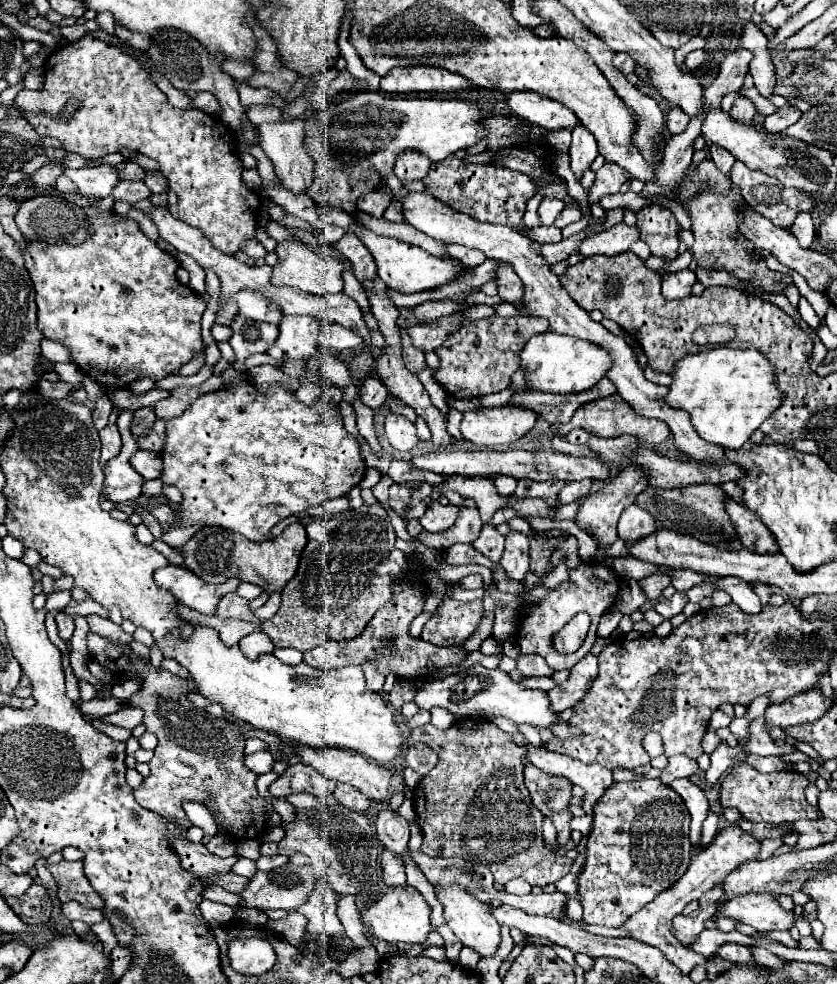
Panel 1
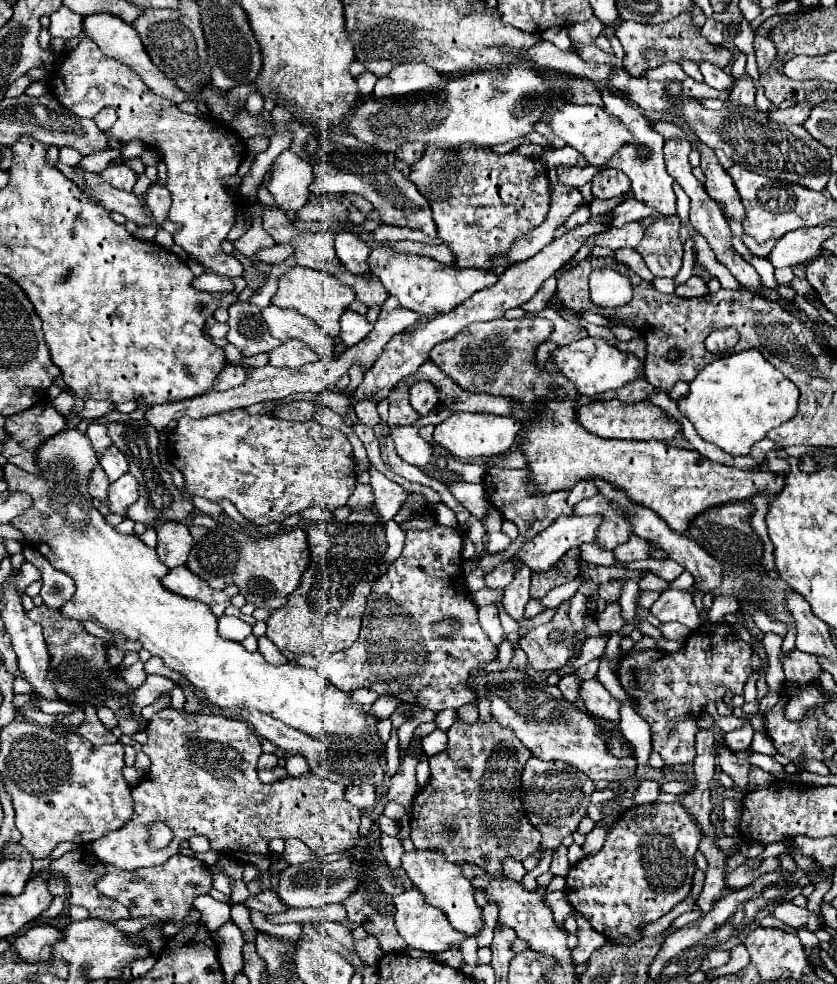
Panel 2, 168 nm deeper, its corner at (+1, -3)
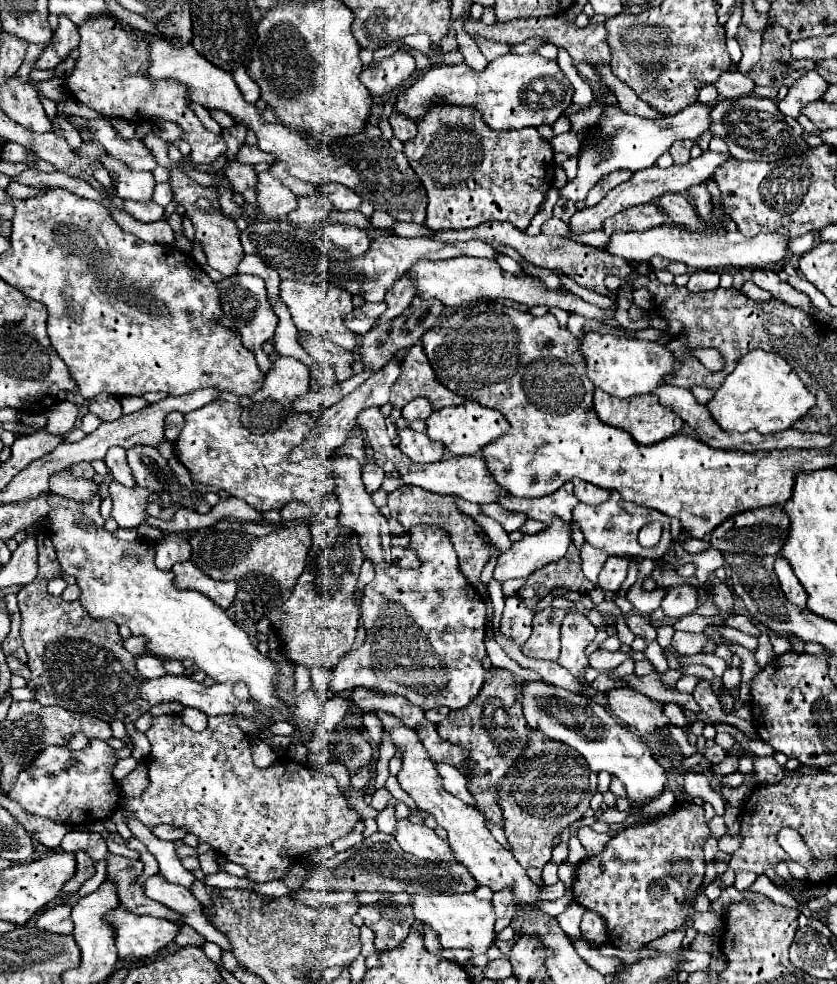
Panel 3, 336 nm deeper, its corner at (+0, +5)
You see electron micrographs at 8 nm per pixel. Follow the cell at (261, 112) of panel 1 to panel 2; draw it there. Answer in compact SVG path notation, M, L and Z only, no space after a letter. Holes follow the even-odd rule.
M251 93L249 95L249 99L247 99L247 103L245 103L245 109L251 113L251 115L261 115L263 113L263 99L261 99L261 95L259 93Z

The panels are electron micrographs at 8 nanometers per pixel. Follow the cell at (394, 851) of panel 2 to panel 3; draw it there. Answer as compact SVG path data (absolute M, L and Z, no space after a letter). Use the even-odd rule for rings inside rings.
M390 799L388 801L388 807L384 811L378 813L376 817L376 823L378 823L378 831L382 833L394 833L394 827L396 827L396 817L394 817L394 805L398 801L396 799Z

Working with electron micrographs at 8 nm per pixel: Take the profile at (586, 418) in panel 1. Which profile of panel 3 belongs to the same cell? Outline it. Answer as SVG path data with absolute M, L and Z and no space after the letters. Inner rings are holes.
M596 389L594 391L594 409L606 425L614 425L618 429L628 431L634 437L634 441L640 445L658 443L666 437L680 433L684 427L684 421L670 407L662 405L656 395L640 395L634 399L618 399L614 395L606 395L604 391Z

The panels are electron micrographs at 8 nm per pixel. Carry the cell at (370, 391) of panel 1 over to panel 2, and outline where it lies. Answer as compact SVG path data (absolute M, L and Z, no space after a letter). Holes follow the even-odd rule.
M361 399L355 405L355 413L357 413L359 421L369 425L369 427L375 427L381 421L381 417L377 413L377 401L375 399Z

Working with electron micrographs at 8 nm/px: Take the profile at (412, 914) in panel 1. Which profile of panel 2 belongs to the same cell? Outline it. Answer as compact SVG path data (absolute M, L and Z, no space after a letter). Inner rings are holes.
M415 887L403 891L393 901L397 907L397 913L395 913L397 933L413 949L421 949L427 953L439 953L439 951L445 951L449 945L459 945L461 939L465 937L459 931L453 931L453 927L449 927L449 921L445 919L445 915L441 915L441 911L437 911L437 907L429 907L429 903L425 903L425 899L421 899L421 893Z

